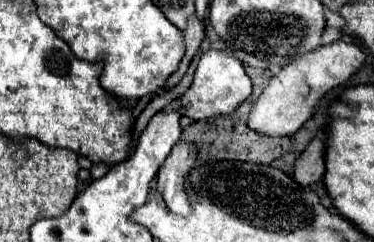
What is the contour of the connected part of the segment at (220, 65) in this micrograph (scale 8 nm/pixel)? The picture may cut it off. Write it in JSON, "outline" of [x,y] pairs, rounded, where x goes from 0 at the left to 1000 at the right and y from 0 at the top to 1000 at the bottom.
{"outline":[[[556,202],[529,260],[519,335],[508,368],[487,393],[487,442],[481,467],[503,475],[519,500],[535,492],[561,492],[583,475],[610,475],[631,459],[663,401],[674,393],[674,335],[652,293],[652,269],[615,227],[610,211],[583,211],[583,202]]]}

